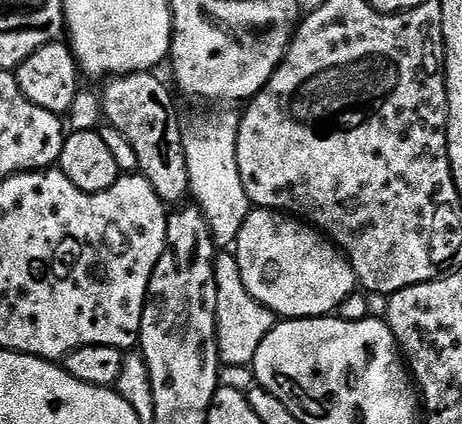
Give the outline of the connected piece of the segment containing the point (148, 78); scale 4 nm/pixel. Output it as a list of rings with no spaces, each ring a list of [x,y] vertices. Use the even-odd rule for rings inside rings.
[[[153,72],[122,74],[106,81],[105,94],[100,95],[103,118],[108,125],[119,128],[135,148],[137,170],[155,188],[161,201],[181,204],[189,194],[189,173],[185,159],[185,140],[181,122],[177,119],[177,106],[169,90]]]

